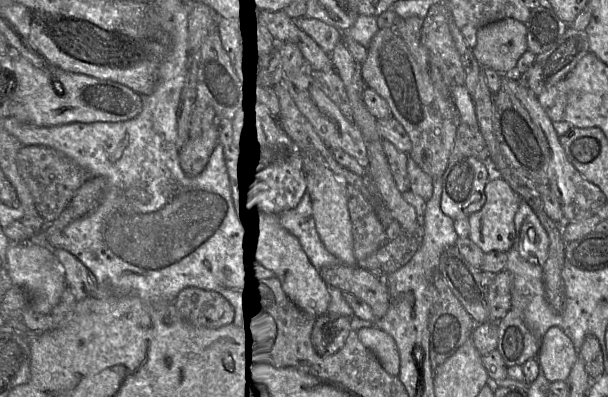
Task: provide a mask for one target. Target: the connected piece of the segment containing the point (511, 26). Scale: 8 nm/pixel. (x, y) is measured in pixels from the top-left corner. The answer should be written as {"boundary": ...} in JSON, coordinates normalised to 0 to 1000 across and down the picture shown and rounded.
{"boundary":[[[832,45],[789,71],[776,123],[788,161],[829,189],[845,184],[850,154],[868,126],[862,58]]]}

